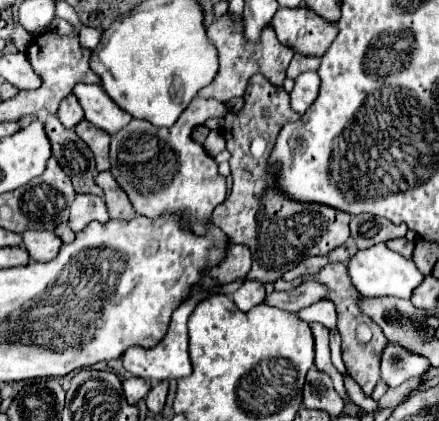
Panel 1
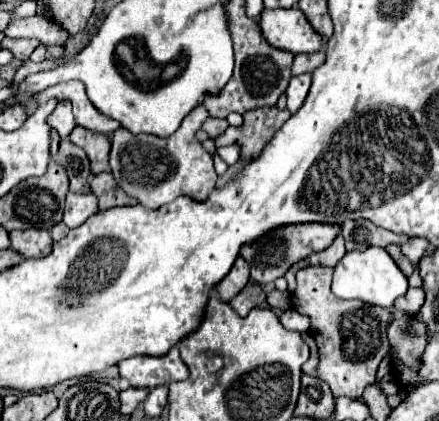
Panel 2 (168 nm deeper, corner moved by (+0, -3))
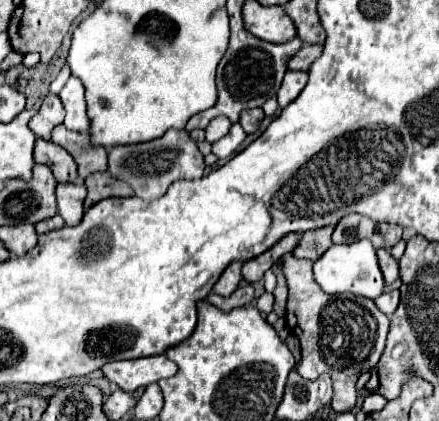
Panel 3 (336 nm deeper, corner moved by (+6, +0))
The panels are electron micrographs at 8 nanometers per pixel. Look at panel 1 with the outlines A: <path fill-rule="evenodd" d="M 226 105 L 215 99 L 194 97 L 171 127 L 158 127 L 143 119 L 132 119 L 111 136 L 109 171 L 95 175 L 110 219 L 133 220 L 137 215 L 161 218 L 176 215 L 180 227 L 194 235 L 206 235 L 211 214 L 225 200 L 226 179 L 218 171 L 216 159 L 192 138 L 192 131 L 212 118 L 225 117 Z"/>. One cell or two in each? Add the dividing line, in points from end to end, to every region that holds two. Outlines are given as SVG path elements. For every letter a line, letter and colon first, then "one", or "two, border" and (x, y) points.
A: two, border (109, 170), (124, 192), (137, 214)

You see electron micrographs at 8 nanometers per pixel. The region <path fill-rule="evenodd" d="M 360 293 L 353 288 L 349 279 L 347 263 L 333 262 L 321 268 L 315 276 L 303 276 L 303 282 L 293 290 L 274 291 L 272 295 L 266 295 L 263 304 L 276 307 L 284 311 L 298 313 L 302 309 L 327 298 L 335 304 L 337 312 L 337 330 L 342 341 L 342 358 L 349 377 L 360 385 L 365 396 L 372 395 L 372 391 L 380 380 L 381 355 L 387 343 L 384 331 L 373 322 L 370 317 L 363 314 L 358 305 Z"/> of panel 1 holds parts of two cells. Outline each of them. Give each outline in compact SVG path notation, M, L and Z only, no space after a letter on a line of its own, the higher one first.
M333 262L321 268L320 272L316 273L315 276L303 276L303 281L311 279L318 280L329 289L326 298L331 300L336 306L335 310L338 315L337 330L342 341L342 358L344 364L346 364L349 377L360 385L361 391L364 392L365 396L372 395L372 391L381 376L381 355L387 343L384 331L381 331L376 322L373 322L370 317L361 312L358 305L358 299L361 294L356 288L353 288L352 280L349 279L347 263Z
M316 279L303 281L296 289L274 291L266 295L263 304L276 307L284 311L298 313L302 309L327 297L329 289Z

